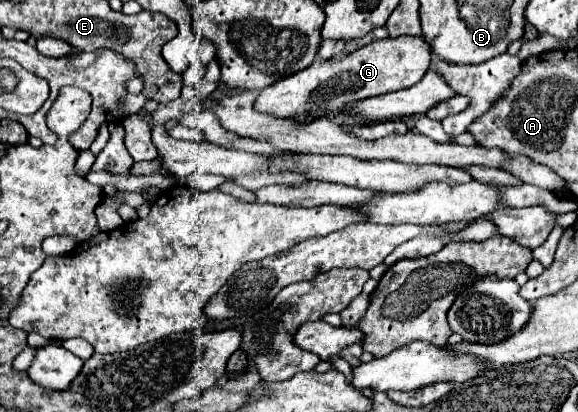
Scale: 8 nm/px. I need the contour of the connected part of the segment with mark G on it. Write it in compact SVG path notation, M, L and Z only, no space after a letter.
M398 36L376 40L354 54L336 60L316 60L310 68L286 76L272 86L264 88L256 100L256 110L274 116L292 116L298 122L310 122L314 118L326 118L332 112L340 112L356 100L380 96L414 86L430 68L432 50L420 36Z

